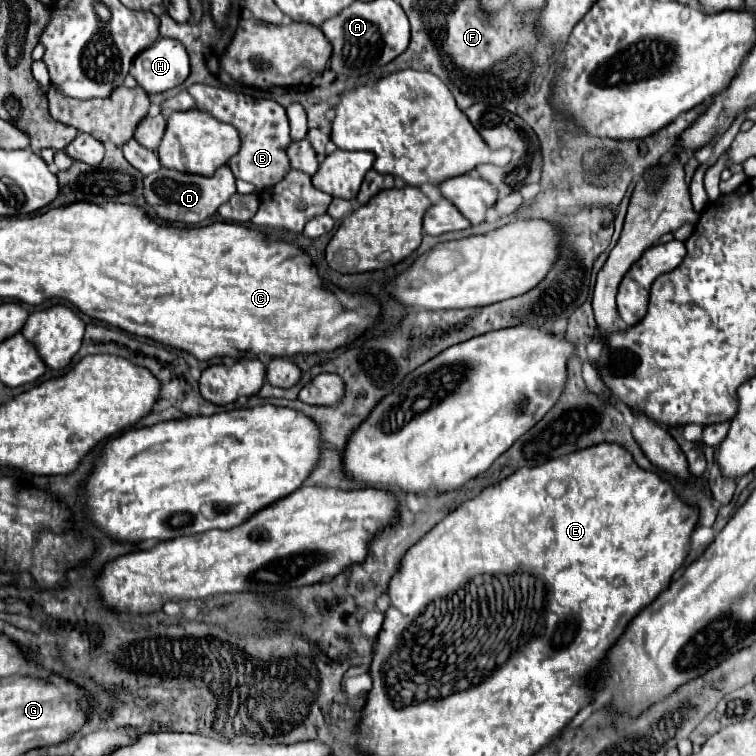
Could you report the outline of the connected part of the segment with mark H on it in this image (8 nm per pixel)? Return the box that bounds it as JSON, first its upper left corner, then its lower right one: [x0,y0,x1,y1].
[129,38,189,94]

